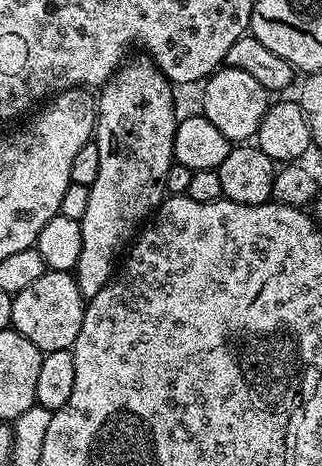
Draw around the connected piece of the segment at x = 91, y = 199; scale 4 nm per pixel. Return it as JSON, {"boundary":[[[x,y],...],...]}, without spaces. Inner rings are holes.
{"boundary":[[[130,59],[122,63],[111,79],[101,85],[99,89],[101,97],[98,95],[95,100],[97,105],[95,142],[99,146],[99,175],[95,177],[95,182],[89,185],[87,214],[83,214],[80,220],[83,230],[83,254],[79,254],[79,262],[75,269],[77,285],[81,295],[86,298],[103,290],[103,286],[114,275],[117,252],[124,253],[128,249],[139,231],[139,225],[146,218],[152,217],[156,208],[165,199],[167,170],[175,162],[173,138],[179,113],[173,109],[174,85],[169,83],[169,79],[158,70],[152,60],[140,59],[133,61]]]}

